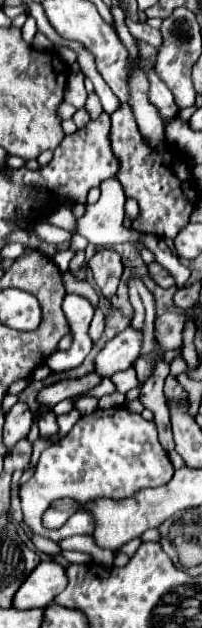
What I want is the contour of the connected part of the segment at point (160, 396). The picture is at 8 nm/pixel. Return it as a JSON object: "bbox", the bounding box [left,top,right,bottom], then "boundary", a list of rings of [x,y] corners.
{"bbox":[140,358,174,452],"boundary":[[[158,358],[156,362],[156,370],[154,374],[144,382],[142,390],[140,390],[140,402],[144,404],[144,408],[154,412],[154,422],[158,428],[158,438],[160,444],[164,446],[166,452],[174,450],[174,440],[172,440],[172,432],[170,432],[170,412],[166,406],[166,398],[162,392],[164,386],[164,378],[168,376],[168,364],[162,362],[162,358]]]}

